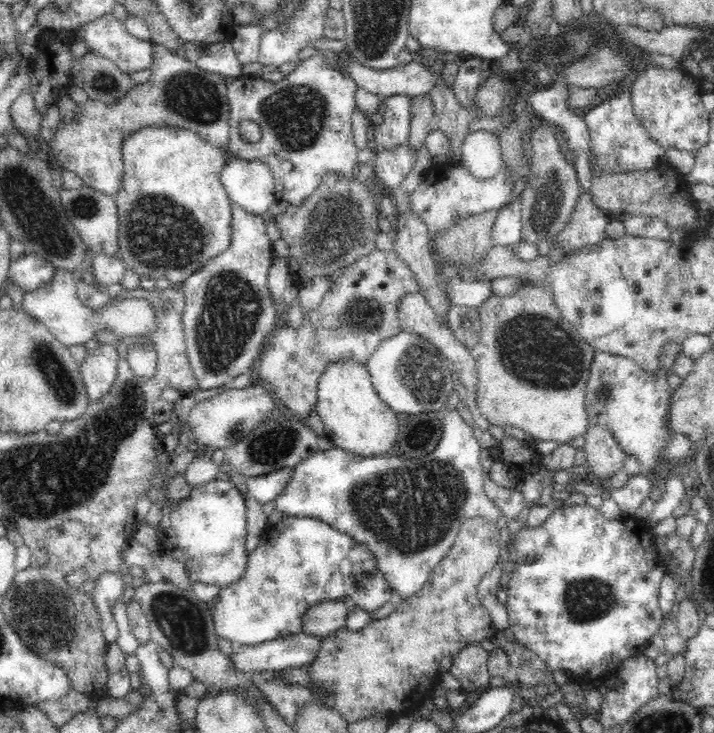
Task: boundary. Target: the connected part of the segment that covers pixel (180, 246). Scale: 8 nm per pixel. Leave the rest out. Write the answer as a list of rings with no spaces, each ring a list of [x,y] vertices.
[[[144,127],[130,134],[122,142],[122,158],[124,178],[116,194],[119,213],[117,256],[127,269],[130,268],[140,277],[168,278],[172,283],[182,283],[198,268],[208,263],[208,260],[230,248],[232,202],[221,183],[222,169],[229,161],[229,153],[226,150],[208,144],[190,130],[176,127]]]

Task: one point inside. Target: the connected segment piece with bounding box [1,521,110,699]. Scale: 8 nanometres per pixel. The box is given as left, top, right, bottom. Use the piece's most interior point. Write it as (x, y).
(60, 623)

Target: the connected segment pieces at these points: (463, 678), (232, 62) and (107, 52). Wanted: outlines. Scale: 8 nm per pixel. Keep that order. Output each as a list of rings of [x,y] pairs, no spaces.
[[[480,644],[466,645],[466,648],[461,648],[460,652],[457,652],[452,659],[453,661],[449,671],[456,677],[456,680],[459,680],[461,689],[464,692],[475,691],[479,688],[485,690],[489,687],[489,679],[491,678],[491,674],[487,669],[489,652]]]
[[[220,41],[204,46],[195,62],[197,68],[221,75],[224,78],[241,76],[241,63],[230,41]]]
[[[112,14],[87,22],[82,33],[92,52],[108,58],[128,75],[153,66],[153,43],[132,36],[124,21]]]

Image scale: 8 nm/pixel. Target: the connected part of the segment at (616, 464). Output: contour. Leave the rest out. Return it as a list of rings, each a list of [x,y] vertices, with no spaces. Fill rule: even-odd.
[[[594,425],[584,437],[590,477],[608,483],[613,475],[620,475],[627,456],[608,428]]]

